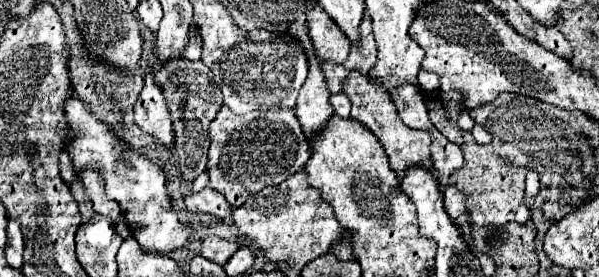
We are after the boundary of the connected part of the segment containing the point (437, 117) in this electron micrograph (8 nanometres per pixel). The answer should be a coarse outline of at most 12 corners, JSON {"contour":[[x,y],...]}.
{"contour":[[421,93],[431,123],[463,147],[461,93]]}

